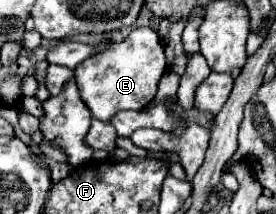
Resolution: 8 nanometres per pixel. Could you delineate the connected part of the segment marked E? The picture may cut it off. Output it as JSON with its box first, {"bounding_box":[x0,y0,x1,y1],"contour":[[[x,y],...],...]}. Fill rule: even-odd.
{"bounding_box":[74,26,166,122],"contour":[[[142,26],[134,28],[126,40],[118,44],[114,42],[106,52],[82,62],[74,72],[82,100],[90,108],[92,116],[108,122],[120,110],[142,110],[144,106],[148,106],[166,70],[166,54],[158,32]]]}

